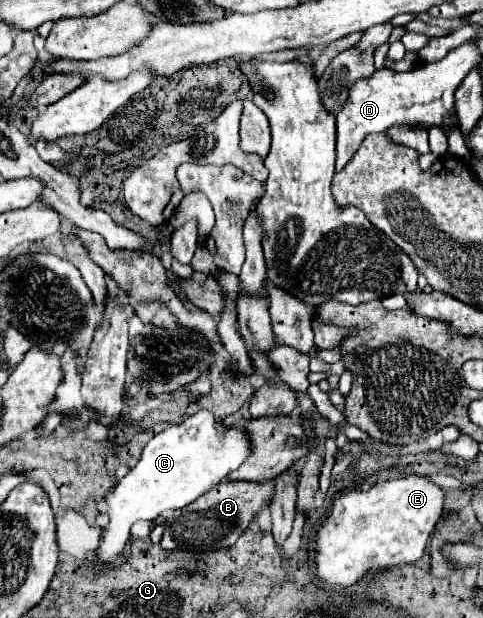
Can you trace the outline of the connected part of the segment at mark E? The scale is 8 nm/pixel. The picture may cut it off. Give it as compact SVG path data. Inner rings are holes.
M399 475L395 479L373 485L369 491L349 491L335 499L335 505L321 525L315 539L315 563L317 577L327 585L349 587L357 583L369 569L387 569L405 563L417 563L427 547L427 541L443 517L443 501L445 495L437 483L421 475Z

